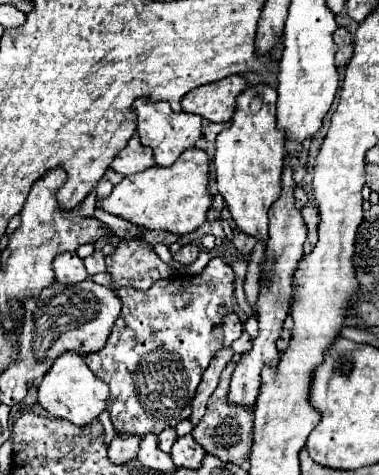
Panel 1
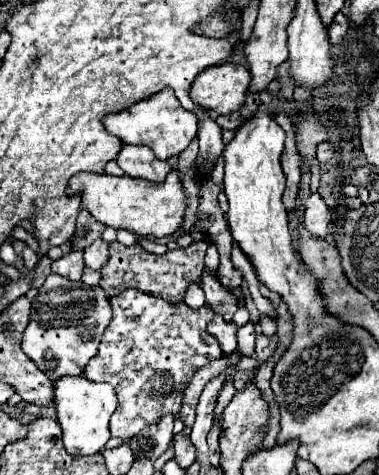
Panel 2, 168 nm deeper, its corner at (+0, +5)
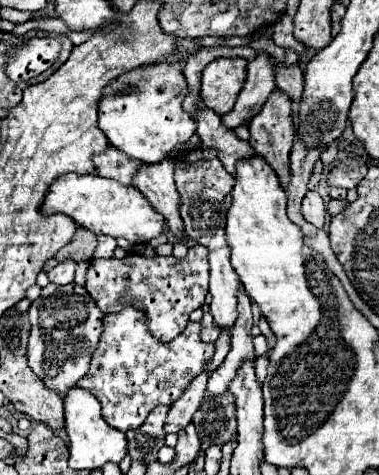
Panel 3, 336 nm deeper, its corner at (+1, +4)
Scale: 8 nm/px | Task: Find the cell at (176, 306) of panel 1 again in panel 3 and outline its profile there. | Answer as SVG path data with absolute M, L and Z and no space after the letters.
M125 306L121 312L107 314L103 318L103 324L105 324L105 330L101 334L101 342L95 350L95 356L91 358L89 372L81 378L79 386L91 390L103 402L105 420L121 432L139 428L155 406L159 406L159 404L171 406L183 394L183 390L189 386L189 382L205 370L207 362L215 354L215 346L205 344L199 336L201 334L199 322L189 322L187 328L177 338L173 338L171 342L161 342L149 332L147 314L137 306Z

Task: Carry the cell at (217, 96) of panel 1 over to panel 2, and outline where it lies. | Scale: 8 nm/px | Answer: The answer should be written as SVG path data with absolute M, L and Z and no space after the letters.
M212 65L204 69L204 73L200 73L192 83L190 99L200 107L216 111L218 115L228 115L240 111L246 99L248 85L250 73L244 65Z

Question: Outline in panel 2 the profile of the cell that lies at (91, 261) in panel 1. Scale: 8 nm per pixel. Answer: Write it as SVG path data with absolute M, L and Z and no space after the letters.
M96 239L90 247L84 249L84 259L86 259L86 267L98 271L100 265L108 261L108 243L104 239Z

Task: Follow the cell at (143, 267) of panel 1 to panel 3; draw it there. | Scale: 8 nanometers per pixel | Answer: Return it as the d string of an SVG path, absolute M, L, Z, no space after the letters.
M199 244L189 248L185 258L155 256L145 258L141 254L127 254L125 258L95 258L87 270L87 292L95 298L103 314L119 312L123 306L143 306L149 318L149 328L155 338L169 342L187 326L189 314L205 304L209 284L209 260L207 250Z

